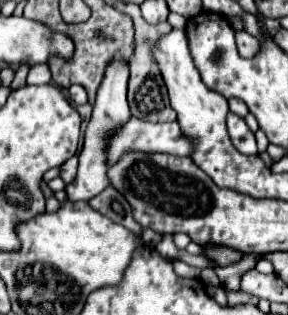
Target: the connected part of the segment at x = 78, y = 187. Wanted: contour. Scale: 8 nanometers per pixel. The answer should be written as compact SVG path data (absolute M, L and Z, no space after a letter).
M112 59L106 65L106 73L104 73L104 79L100 83L100 89L98 89L98 95L96 95L96 103L94 103L94 109L92 109L92 119L90 119L86 135L84 135L84 147L82 147L82 151L78 155L78 159L80 159L78 175L64 189L68 201L72 201L72 203L88 201L94 195L98 195L100 191L104 191L106 185L110 185L108 175L106 175L106 171L108 171L106 139L108 139L110 131L120 127L120 123L124 123L130 117L130 105L128 105L128 99L126 99L128 77L130 77L130 63L126 59Z

